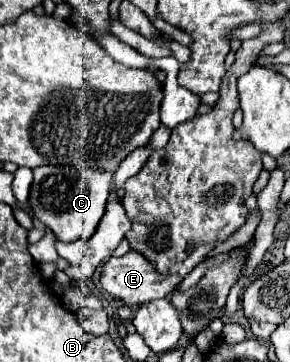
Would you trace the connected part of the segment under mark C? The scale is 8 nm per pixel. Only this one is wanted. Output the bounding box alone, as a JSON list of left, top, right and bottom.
[29,166,113,242]

